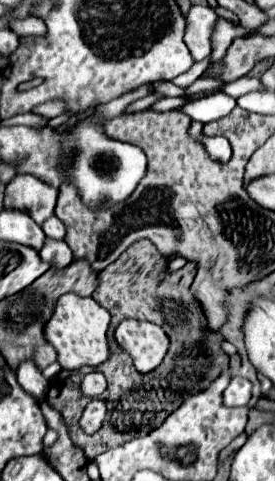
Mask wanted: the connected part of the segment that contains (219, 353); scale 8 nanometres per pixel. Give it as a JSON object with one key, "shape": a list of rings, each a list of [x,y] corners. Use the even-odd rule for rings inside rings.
{"shape":[[[139,239],[137,243],[133,243],[125,253],[121,253],[117,261],[113,261],[109,267],[105,267],[99,273],[99,285],[91,297],[111,313],[107,336],[109,347],[115,353],[107,363],[95,367],[107,379],[107,389],[95,397],[95,399],[101,397],[107,403],[107,417],[103,421],[103,427],[93,435],[85,435],[79,427],[79,419],[85,405],[93,401],[93,397],[85,397],[81,393],[81,381],[87,373],[93,371],[91,367],[81,367],[69,373],[61,371],[49,381],[49,393],[47,393],[49,403],[63,415],[73,443],[85,451],[85,457],[89,461],[101,455],[103,451],[123,445],[135,437],[141,437],[151,429],[155,429],[157,425],[161,425],[167,419],[167,415],[171,415],[175,407],[187,397],[187,393],[207,389],[217,379],[217,375],[221,375],[229,367],[229,355],[221,349],[223,337],[217,331],[207,329],[203,309],[199,301],[193,297],[193,293],[189,291],[195,273],[197,273],[197,265],[193,261],[187,261],[187,265],[175,271],[173,277],[161,253],[147,239]],[[125,317],[157,323],[165,329],[167,337],[171,339],[167,357],[155,371],[145,375],[139,373],[133,367],[129,355],[113,338],[116,326]]]}

